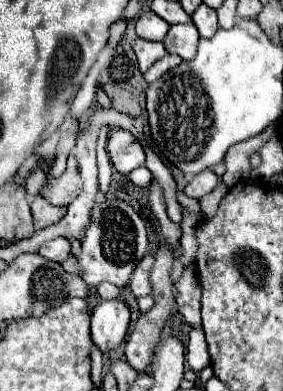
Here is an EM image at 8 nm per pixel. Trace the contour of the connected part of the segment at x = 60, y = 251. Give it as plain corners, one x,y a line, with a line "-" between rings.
63,237
51,239
39,247
39,255
45,259
51,259
55,263
63,263
69,257
69,253
71,253
71,243

